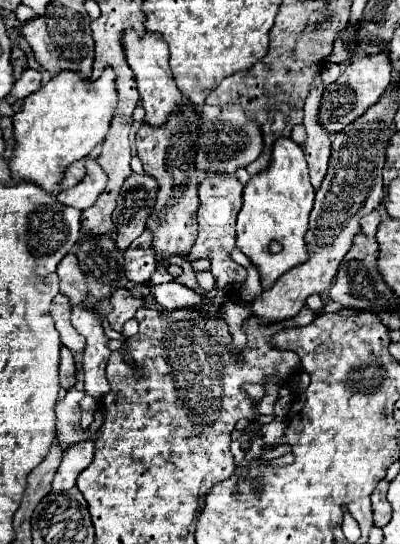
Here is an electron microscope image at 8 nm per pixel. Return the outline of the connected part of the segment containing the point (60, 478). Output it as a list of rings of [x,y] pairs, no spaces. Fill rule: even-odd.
[[[83,441],[65,451],[63,461],[53,479],[53,491],[67,491],[75,485],[77,475],[93,461],[93,449],[95,445],[91,441]]]

